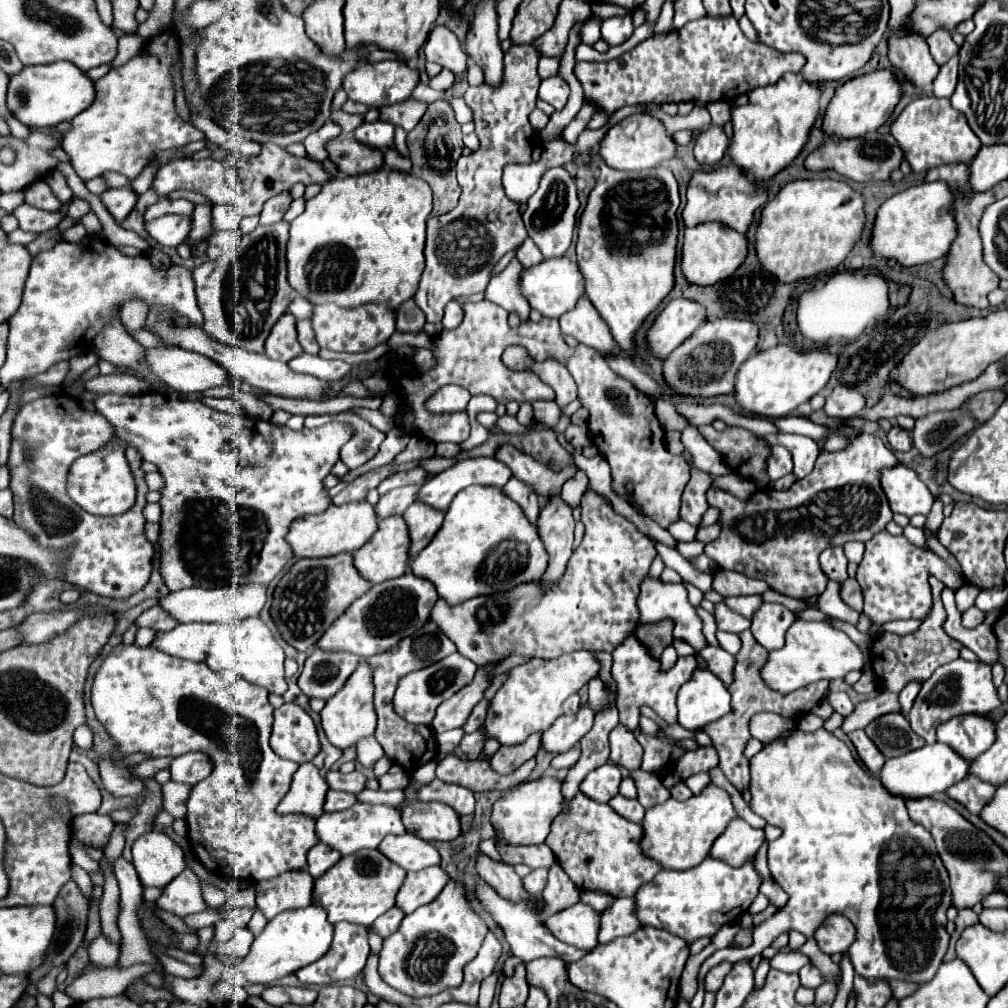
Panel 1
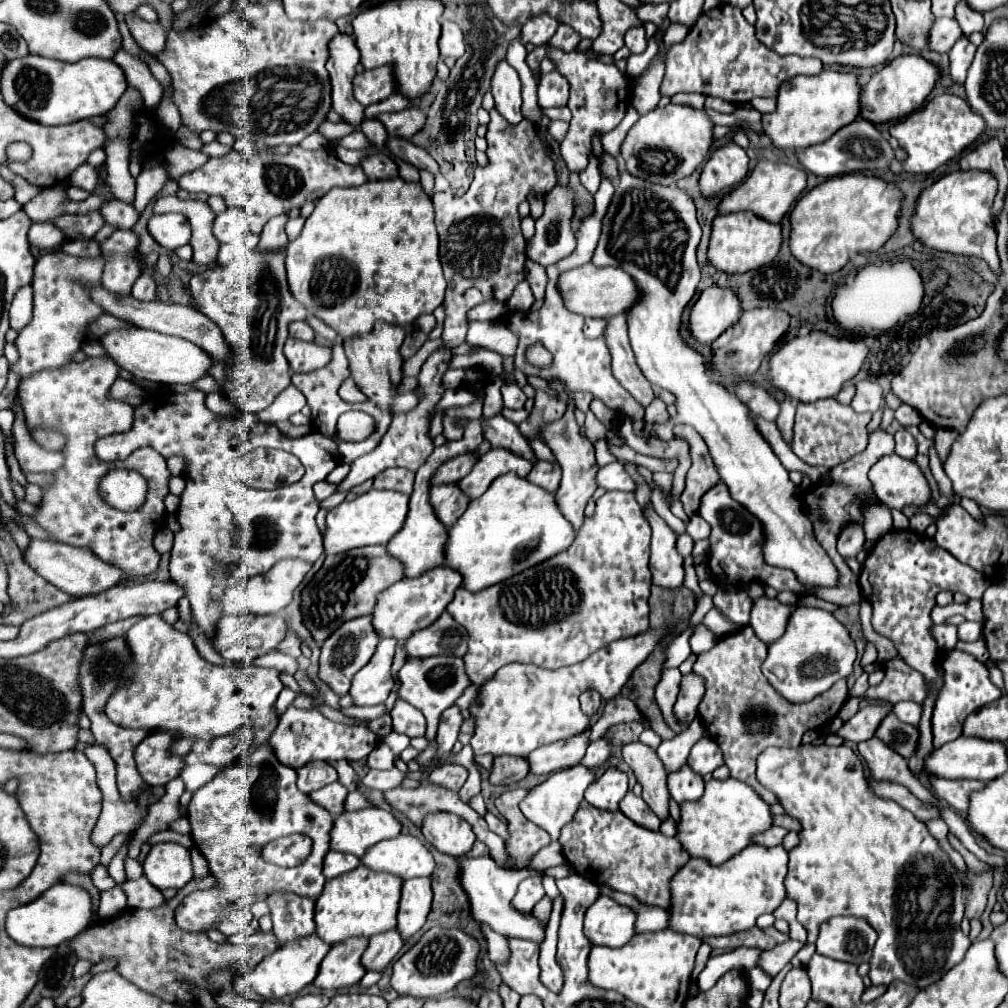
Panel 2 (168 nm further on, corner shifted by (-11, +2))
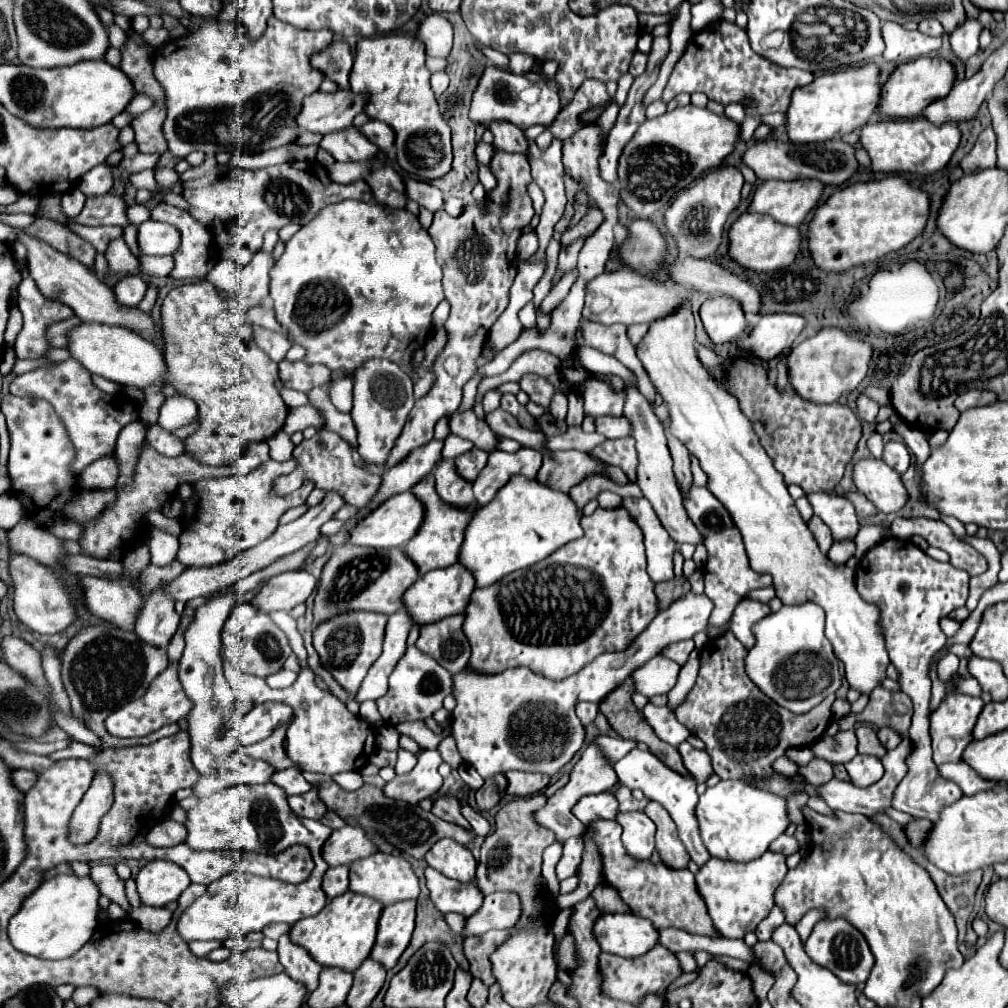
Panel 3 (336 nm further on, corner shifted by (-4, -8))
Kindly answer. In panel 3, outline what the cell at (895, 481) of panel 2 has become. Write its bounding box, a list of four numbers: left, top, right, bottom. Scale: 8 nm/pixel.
[853,458,909,512]

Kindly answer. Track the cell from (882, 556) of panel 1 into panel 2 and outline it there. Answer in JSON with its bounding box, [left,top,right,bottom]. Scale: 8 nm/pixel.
[860,530,990,812]

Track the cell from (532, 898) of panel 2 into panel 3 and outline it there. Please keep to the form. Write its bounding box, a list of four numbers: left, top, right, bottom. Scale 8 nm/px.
[465,892,521,936]

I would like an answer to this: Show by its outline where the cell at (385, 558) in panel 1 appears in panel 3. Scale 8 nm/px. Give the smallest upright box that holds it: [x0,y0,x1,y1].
[403,472,473,574]

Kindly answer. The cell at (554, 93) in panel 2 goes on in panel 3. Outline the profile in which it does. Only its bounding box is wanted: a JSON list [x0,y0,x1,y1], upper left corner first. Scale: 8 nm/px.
[469,66,561,130]

